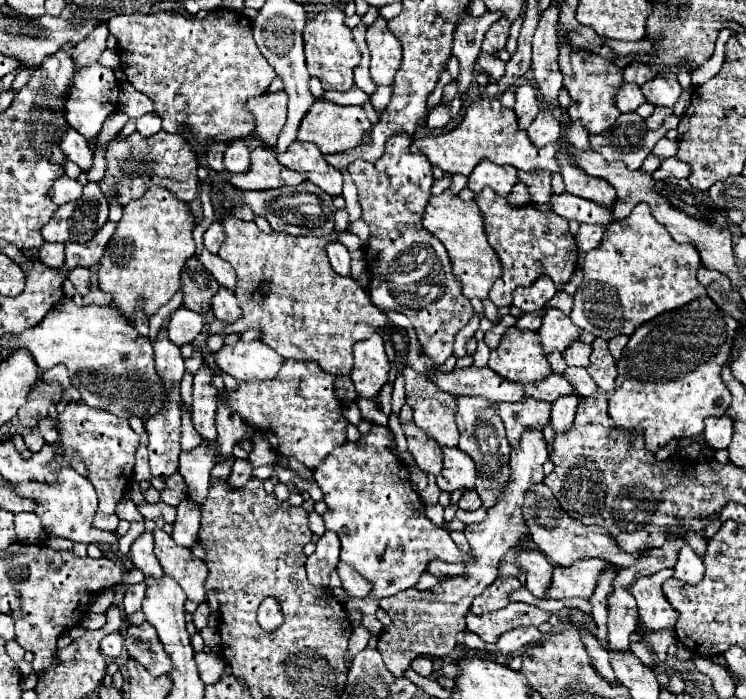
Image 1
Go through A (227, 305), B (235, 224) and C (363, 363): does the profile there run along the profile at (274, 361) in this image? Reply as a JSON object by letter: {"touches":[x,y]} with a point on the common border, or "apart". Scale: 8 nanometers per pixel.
{"A":"apart","B":{"touches":[272,348]},"C":"apart"}

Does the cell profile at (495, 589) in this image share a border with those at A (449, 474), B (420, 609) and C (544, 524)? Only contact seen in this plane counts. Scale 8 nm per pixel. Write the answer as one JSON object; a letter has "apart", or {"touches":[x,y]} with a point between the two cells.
{"A":"apart","B":{"touches":[482,591]},"C":"apart"}

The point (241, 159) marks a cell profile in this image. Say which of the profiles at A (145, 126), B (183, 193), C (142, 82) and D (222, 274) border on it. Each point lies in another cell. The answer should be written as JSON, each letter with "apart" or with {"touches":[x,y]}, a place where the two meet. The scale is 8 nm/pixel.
{"A":"apart","B":"apart","C":{"touches":[235,139]},"D":"apart"}

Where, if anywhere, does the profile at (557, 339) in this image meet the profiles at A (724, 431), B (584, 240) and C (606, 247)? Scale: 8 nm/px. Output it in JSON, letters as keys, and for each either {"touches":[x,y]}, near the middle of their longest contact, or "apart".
{"A":"apart","B":"apart","C":{"touches":[573,323]}}

